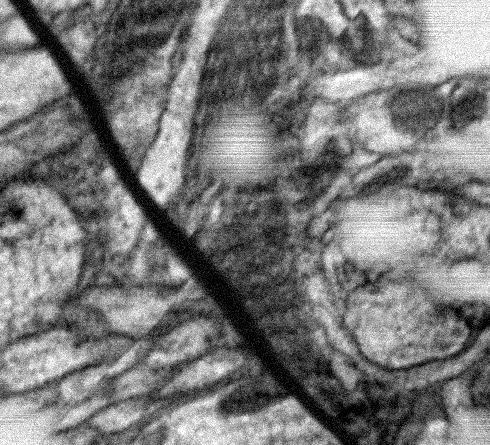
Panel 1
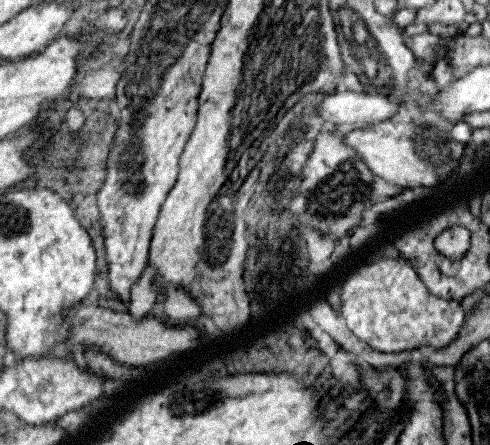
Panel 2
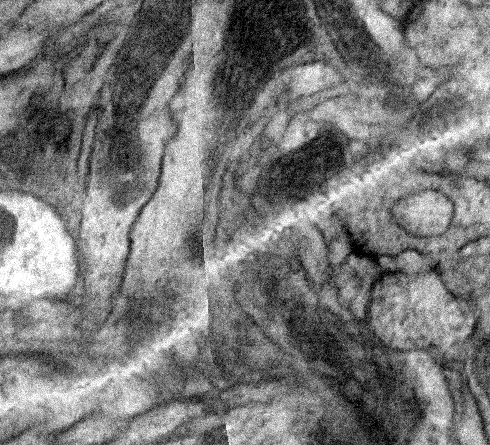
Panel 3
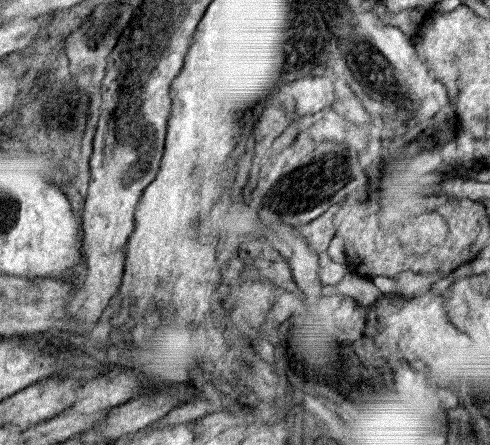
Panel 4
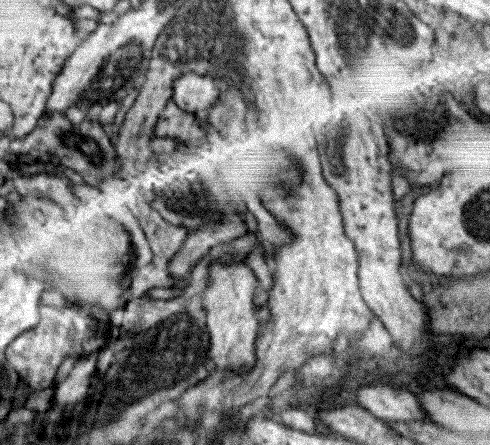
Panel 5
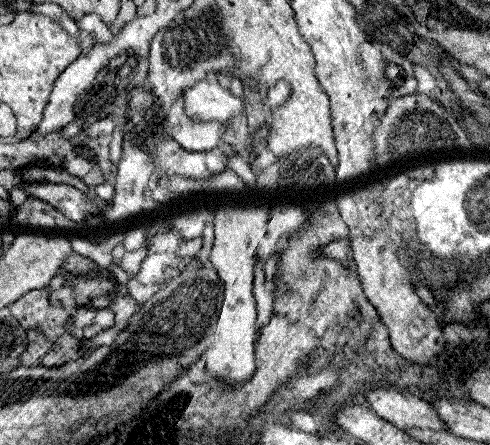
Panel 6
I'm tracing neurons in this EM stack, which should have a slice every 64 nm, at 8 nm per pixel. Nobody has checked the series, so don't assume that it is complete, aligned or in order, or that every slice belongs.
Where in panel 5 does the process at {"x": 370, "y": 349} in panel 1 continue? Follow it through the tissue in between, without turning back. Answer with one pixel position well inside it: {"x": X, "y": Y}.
{"x": 81, "y": 330}

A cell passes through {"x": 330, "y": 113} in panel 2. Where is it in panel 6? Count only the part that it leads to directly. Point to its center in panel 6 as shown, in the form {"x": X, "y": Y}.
{"x": 209, "y": 101}

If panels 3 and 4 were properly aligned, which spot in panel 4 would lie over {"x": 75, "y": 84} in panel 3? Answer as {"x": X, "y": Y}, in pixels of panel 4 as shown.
{"x": 79, "y": 63}

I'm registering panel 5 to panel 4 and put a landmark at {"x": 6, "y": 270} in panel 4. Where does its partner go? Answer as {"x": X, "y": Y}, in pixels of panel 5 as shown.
{"x": 475, "y": 274}

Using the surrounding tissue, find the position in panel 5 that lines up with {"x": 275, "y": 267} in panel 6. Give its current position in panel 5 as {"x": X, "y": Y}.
{"x": 278, "y": 283}

